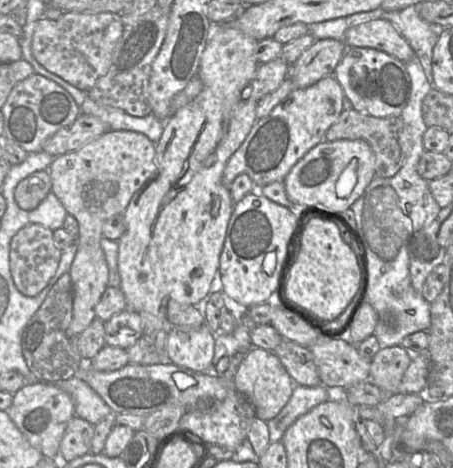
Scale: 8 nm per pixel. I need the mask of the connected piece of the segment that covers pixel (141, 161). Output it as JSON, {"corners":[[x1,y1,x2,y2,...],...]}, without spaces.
{"corners":[[110,130,81,148,55,157,48,172,52,181,51,192,64,206,67,214,76,218,79,233,76,238,77,251,69,270,73,290,72,321,67,335,80,335,96,318,95,306,108,287,109,270,101,247,102,226,110,217,123,214,133,194,158,172,156,146,146,135,127,130]]}

